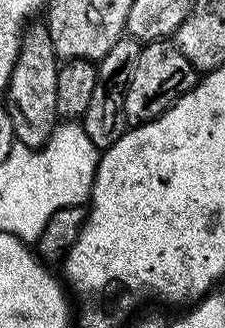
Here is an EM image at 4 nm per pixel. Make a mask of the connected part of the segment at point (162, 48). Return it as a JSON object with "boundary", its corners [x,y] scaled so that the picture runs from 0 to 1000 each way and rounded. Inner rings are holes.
{"boundary":[[[760,125],[644,131],[627,140],[627,174],[609,174],[609,210],[591,210],[591,235],[556,284],[556,357],[569,378],[613,381],[680,369],[716,345],[747,338],[809,290],[867,268],[876,220]]]}

